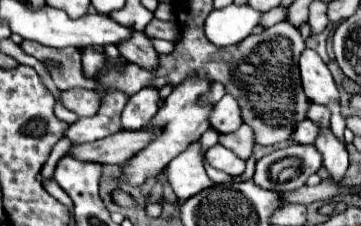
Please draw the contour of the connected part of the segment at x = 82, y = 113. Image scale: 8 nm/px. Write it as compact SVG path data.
M67 91L61 93L61 101L79 117L93 117L99 111L101 95L97 91Z

